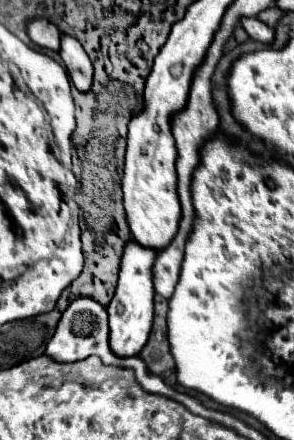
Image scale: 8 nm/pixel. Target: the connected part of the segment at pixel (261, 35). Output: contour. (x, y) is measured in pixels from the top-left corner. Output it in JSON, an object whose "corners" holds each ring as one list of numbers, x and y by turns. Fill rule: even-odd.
{"corners":[[242,17,240,19,240,25,246,29,246,33,254,39,254,41,260,41,260,43,270,43,274,39,274,31,264,25,262,21,254,19,254,17]]}

